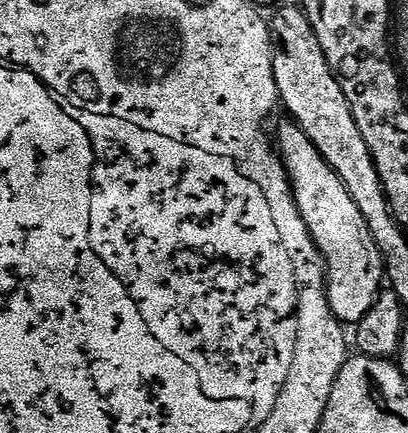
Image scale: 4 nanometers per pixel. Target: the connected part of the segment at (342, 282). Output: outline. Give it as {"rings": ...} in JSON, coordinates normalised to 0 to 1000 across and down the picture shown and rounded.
{"rings":[[[696,284],[681,291],[679,314],[674,305],[674,349],[718,427],[718,464],[797,600],[801,697],[838,751],[870,753],[939,672],[944,617],[929,568],[919,568],[919,550],[909,550],[909,531],[900,531],[900,513],[890,513],[890,494],[880,494],[880,476],[850,448],[850,430],[841,430],[831,402],[801,383],[730,286]]]}

